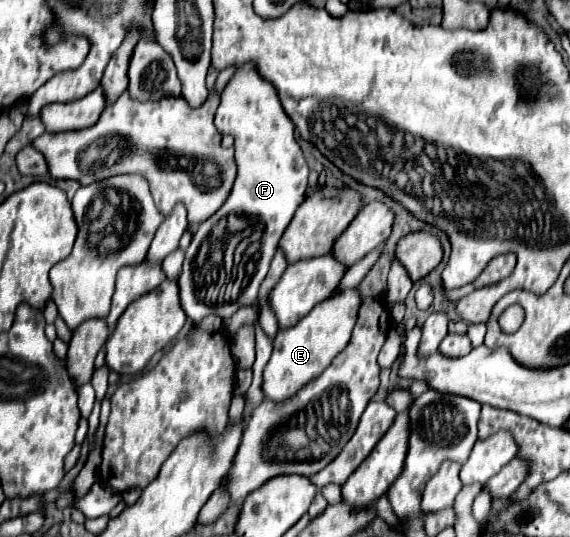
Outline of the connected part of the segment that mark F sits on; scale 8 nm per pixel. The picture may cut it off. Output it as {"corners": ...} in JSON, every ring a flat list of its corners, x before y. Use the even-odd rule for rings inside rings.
{"corners":[[244,65,228,81,220,95,214,123,222,135,234,137,238,177,228,201,194,233,182,275,178,277,182,309,194,323,200,323,208,315,228,319,240,307,256,303,278,241,292,221,294,211,306,199,310,173,294,137,294,123,282,109,276,89,258,75,254,65],[230,217,238,221,234,229,228,227],[232,243,238,243,240,251,232,253,232,267,228,267,228,245,232,247]]}

